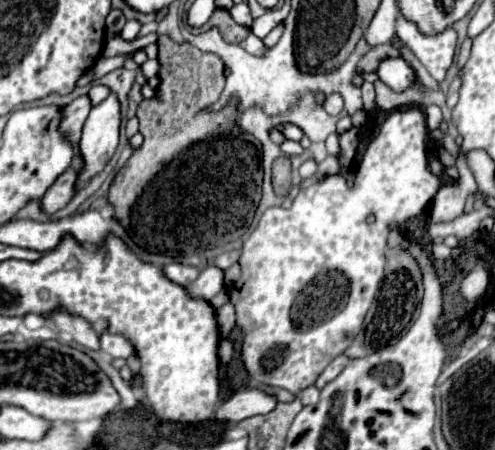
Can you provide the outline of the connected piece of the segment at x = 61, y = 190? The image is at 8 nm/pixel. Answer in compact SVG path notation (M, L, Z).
M68 169L56 179L52 189L48 189L48 193L42 199L42 209L48 215L54 215L62 207L66 207L70 203L70 199L76 195L76 177L78 177L78 171Z

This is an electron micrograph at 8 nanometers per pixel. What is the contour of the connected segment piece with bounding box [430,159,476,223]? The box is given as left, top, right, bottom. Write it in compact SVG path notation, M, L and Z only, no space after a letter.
M458 159L456 167L460 173L460 181L454 185L440 187L436 197L432 199L432 205L430 205L432 223L444 223L444 221L452 221L456 217L460 217L464 213L466 197L476 191L476 179L474 179L472 171L468 169L466 161Z

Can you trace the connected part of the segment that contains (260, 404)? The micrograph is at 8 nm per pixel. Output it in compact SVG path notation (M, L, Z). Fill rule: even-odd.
M252 387L238 391L232 395L218 411L216 419L226 421L226 423L238 423L242 419L254 417L254 415L266 415L278 405L276 395L266 393L262 387Z

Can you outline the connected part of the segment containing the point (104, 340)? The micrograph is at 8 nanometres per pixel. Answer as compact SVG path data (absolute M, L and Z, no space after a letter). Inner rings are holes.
M102 333L100 347L104 353L108 353L114 359L128 359L134 353L134 347L128 339L120 335L110 335L110 333Z

